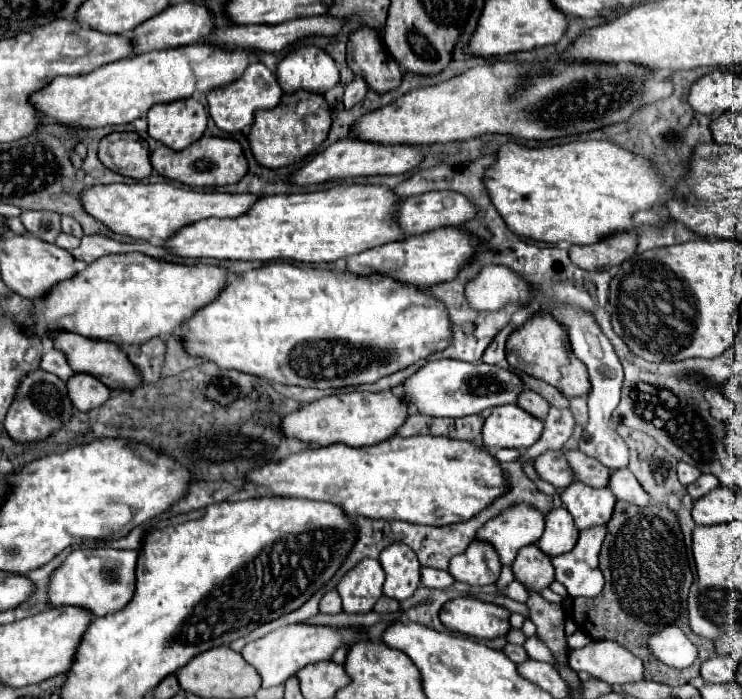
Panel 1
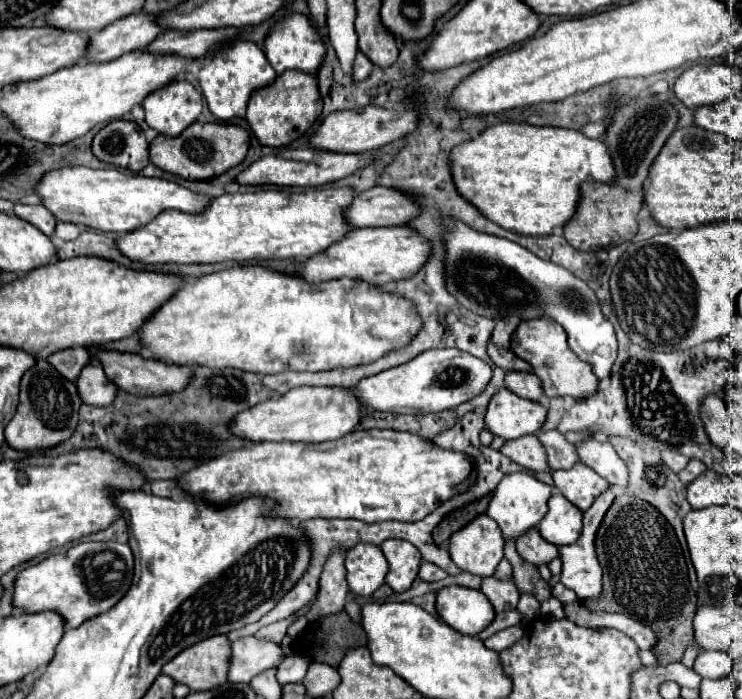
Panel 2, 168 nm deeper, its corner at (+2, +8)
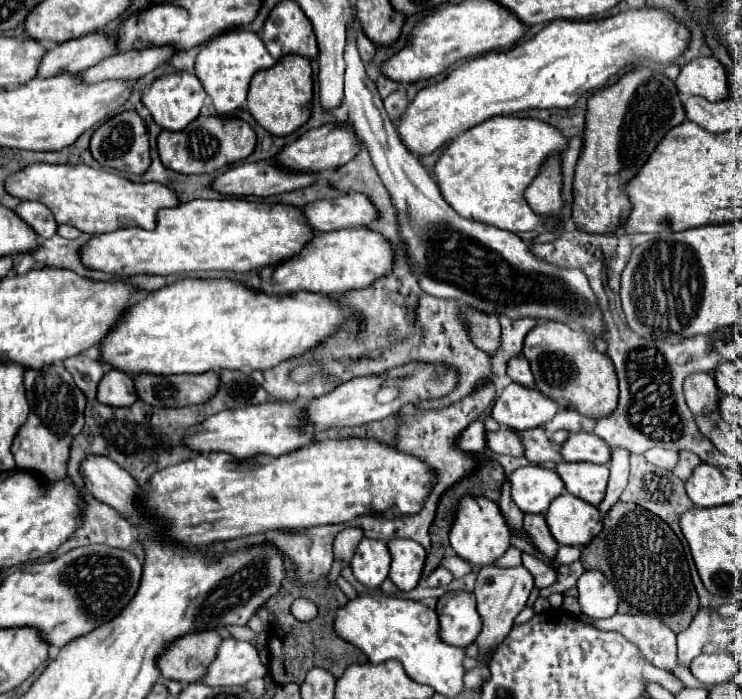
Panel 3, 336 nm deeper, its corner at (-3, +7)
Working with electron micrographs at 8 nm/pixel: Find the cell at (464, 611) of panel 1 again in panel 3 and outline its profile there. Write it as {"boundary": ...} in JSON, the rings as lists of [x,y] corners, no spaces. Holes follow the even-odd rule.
{"boundary":[[[449,591],[437,603],[439,637],[447,645],[465,649],[481,631],[481,617],[475,609],[475,597],[467,591]]]}

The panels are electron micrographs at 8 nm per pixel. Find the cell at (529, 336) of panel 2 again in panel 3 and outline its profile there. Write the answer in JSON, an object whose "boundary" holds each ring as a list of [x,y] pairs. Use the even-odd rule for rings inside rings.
{"boundary":[[[543,321],[525,337],[523,355],[531,363],[537,389],[567,409],[575,409],[585,417],[607,417],[617,407],[617,375],[613,361],[605,353],[599,353],[589,335],[567,323]]]}

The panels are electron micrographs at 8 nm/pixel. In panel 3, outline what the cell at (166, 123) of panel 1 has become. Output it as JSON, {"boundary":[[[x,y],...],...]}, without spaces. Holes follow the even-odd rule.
{"boundary":[[[177,71],[177,73],[157,77],[153,81],[153,85],[149,87],[149,91],[141,97],[141,101],[151,111],[157,125],[161,125],[167,131],[181,131],[199,115],[199,111],[205,103],[205,97],[207,97],[205,89],[203,89],[201,81],[197,81],[195,73]]]}

